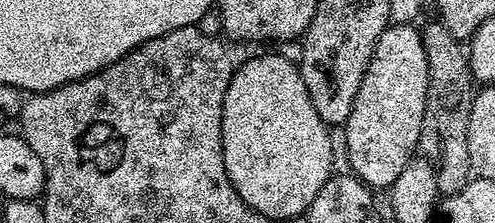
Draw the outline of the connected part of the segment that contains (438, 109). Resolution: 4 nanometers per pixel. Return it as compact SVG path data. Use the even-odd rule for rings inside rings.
M440 21L420 28L423 49L427 53L429 84L423 109L423 129L419 133L419 151L437 174L437 189L442 196L454 195L471 178L467 157L467 125L475 94L475 80L469 72L469 57L462 40L451 37Z

